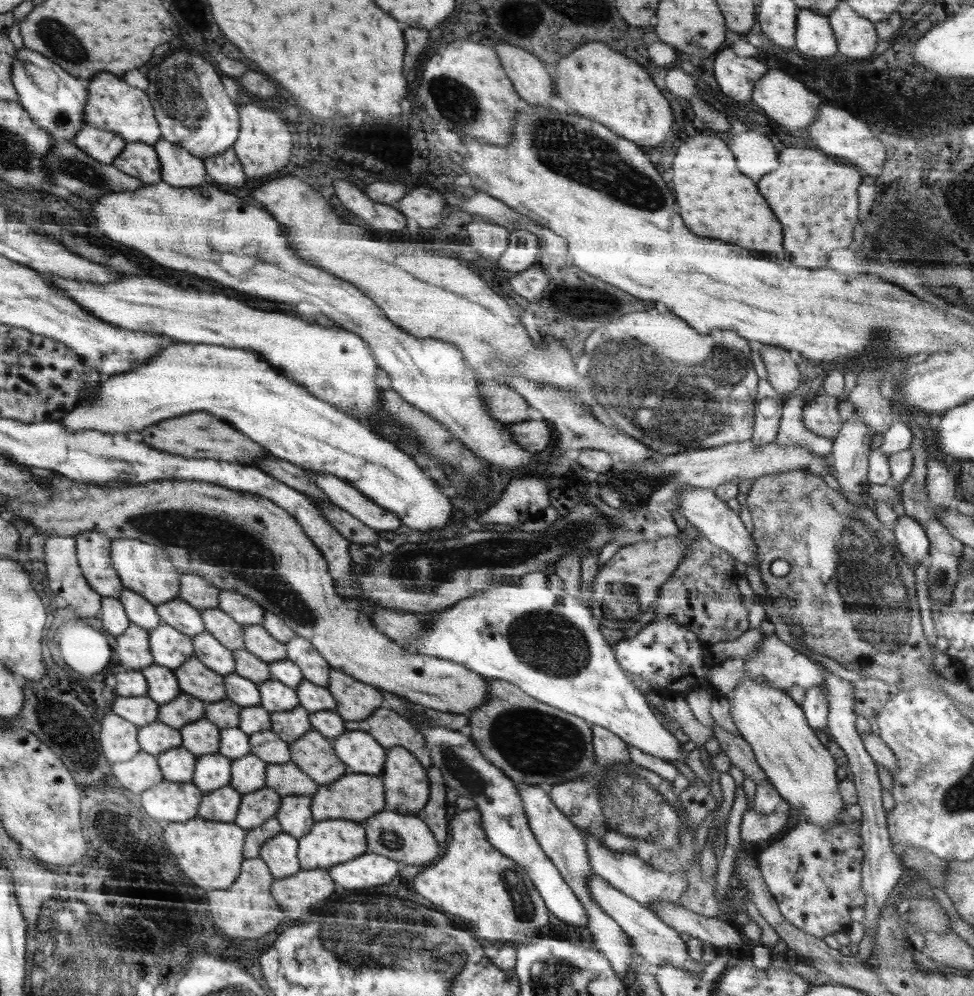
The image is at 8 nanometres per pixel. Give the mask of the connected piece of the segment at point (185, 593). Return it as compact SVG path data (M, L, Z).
M185 573L178 577L180 580L180 589L178 597L186 601L190 606L200 611L206 608L218 609L218 588L210 584L204 578Z

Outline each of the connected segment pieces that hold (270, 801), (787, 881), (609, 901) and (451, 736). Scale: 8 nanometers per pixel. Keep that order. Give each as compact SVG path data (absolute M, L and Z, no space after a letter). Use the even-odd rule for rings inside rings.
M266 786L245 794L241 799L236 823L245 831L264 825L266 821L276 816L276 810L281 808L277 791Z
M799 819L768 848L758 850L758 867L779 911L802 932L823 939L847 929L852 922L850 911L864 906L867 898L861 888L863 841L858 833L850 832L845 822L824 828Z
M594 871L591 872L587 880L587 891L592 900L624 929L624 932L633 941L635 949L646 961L658 966L662 963L672 963L675 967L682 967L687 970L691 975L701 973L706 963L692 961L688 956L689 951L686 942L682 941L679 932L662 922L662 919L656 913L653 913L650 908L615 889Z
M422 719L421 727L418 730L424 735L427 749L432 757L433 766L440 769L446 786L456 790L463 797L470 797L477 804L477 811L481 814L483 829L490 844L494 846L495 850L498 850L498 852L505 854L508 858L523 866L530 880L534 883L536 890L538 890L540 896L543 898L546 908L554 916L557 916L557 918L567 924L586 927L589 919L586 909L583 907L580 899L575 896L570 886L566 884L566 881L562 878L554 863L542 851L532 829L528 826L528 817L525 815L525 807L523 806L523 800L518 794L517 784L497 766L494 766L492 762L486 760L481 750L477 749L473 741L462 735L462 733L459 733L458 730L448 730L439 725L426 727L426 725L423 725L423 721L424 719Z

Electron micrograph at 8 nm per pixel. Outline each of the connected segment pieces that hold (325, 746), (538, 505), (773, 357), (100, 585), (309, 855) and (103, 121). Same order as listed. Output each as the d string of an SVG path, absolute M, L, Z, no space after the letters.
M313 728L289 744L289 749L291 762L297 763L315 783L330 784L348 772L348 767L337 757L332 741Z
M527 474L518 480L512 479L503 490L500 499L491 507L485 507L484 513L478 515L476 519L484 524L509 524L512 526L521 525L527 520L536 520L539 512L548 508L550 504L548 485L544 480L545 476L533 474Z
M764 344L759 353L768 373L767 379L778 394L787 397L801 382L798 365L786 350L776 346Z
M95 530L78 533L74 537L77 541L78 563L93 590L101 597L120 598L124 584L113 568L113 539Z
M326 819L316 822L310 832L300 839L300 859L303 870L329 869L344 862L352 861L367 853L367 838L363 823L350 820Z
M98 74L98 78L86 84L90 92L86 112L88 125L114 131L117 135L121 135L127 144L144 142L155 147L163 138L156 112L153 110L152 100L144 94L144 90L126 84L114 74Z

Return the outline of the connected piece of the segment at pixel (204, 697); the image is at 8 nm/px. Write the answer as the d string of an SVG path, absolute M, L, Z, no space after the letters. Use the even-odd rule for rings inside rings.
M195 656L174 669L174 672L183 693L206 703L224 701L228 698L225 694L225 677L217 671L210 670L210 667Z

